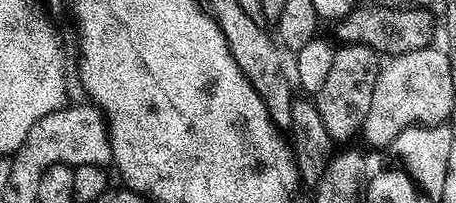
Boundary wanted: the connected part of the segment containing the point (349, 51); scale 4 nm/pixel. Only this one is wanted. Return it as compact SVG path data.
M348 43L335 47L333 66L322 82L319 91L314 92L313 102L321 113L329 137L339 145L347 145L351 138L358 136L363 128L363 119L369 113L374 82L377 81L381 59L373 48Z

